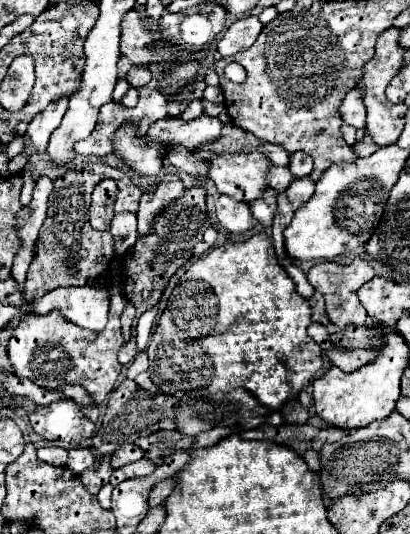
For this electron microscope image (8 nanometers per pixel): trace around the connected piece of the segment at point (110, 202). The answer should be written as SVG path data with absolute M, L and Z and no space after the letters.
M102 179L96 189L92 191L92 203L90 203L90 225L98 231L110 229L110 221L114 217L114 201L116 201L116 181L114 179Z

